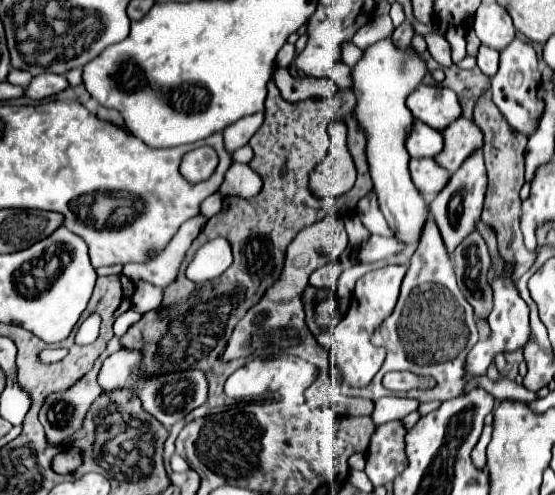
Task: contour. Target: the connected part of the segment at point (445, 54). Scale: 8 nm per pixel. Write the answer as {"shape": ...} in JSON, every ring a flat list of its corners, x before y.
{"shape":[[414,22,414,30,426,38,428,50,430,50,430,54,434,56,434,60,438,60,442,66,450,66,450,64,453,64,453,61,450,60,452,50,450,50,450,46,448,46,448,40,444,40,444,36,440,36,440,34,432,32,432,24,420,26,418,22]]}

